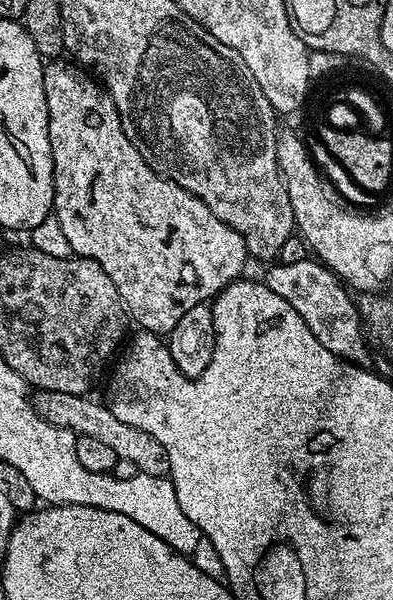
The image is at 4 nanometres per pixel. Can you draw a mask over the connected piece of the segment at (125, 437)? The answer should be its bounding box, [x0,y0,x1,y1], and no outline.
[35,391,169,477]

